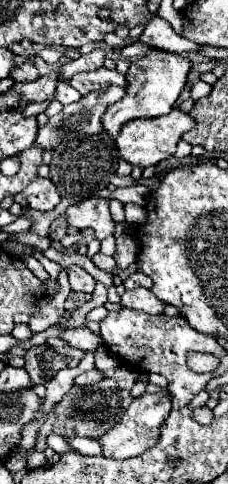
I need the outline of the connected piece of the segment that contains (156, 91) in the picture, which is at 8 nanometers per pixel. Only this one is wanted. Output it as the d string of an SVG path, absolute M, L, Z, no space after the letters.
M151 48L151 52L145 54L145 58L133 60L127 72L127 82L129 82L127 94L119 102L111 104L107 112L103 114L103 128L111 136L111 140L117 138L121 126L127 124L129 120L155 118L155 116L165 116L167 112L171 112L175 100L179 98L187 82L189 68L191 68L191 62L187 58L181 58L171 52L161 52L155 48Z

